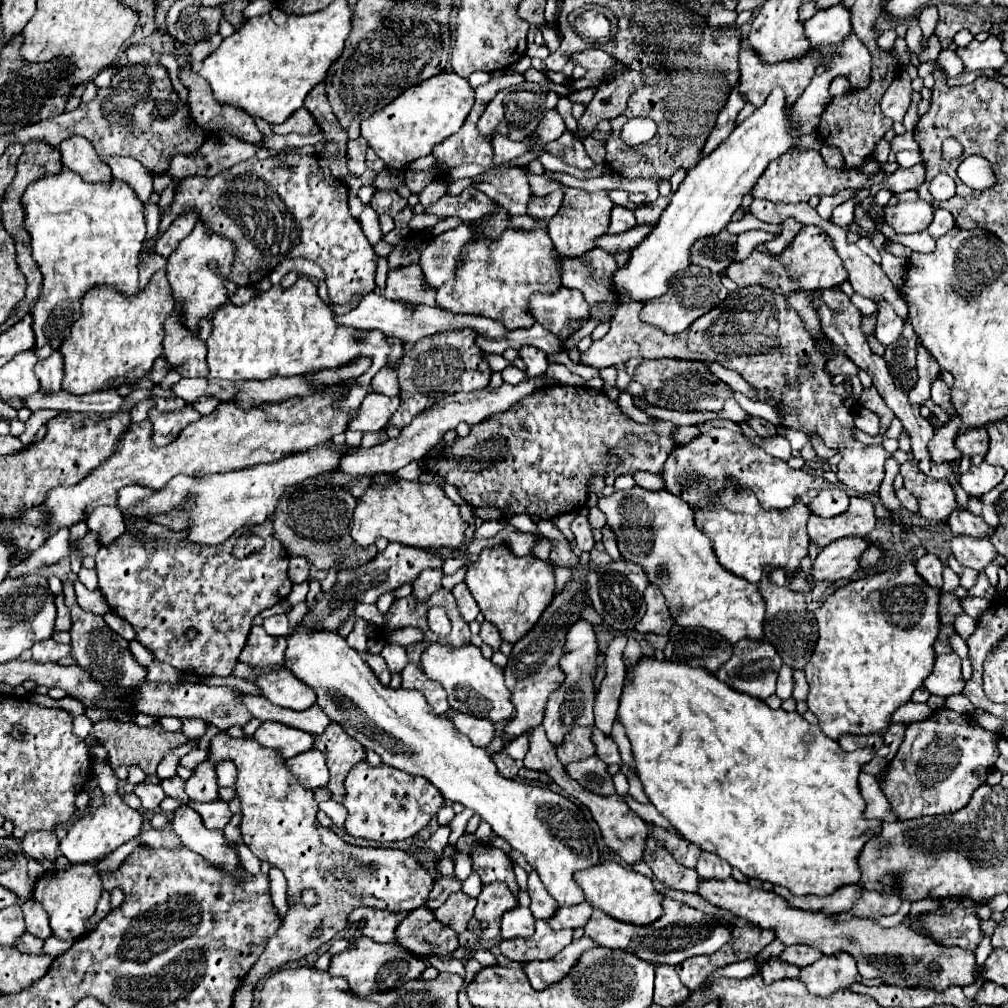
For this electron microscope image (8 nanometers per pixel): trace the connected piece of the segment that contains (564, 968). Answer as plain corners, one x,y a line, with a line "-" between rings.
582,936
578,940
572,940
572,944
568,944
558,956
544,960
544,962
528,962
526,964
526,974
528,980
532,984
534,990
544,990
550,984
558,984
558,980
562,980
562,976
566,976
566,972
570,972
570,968
574,968
574,964
580,960
582,952
596,948
594,940
588,940
588,936

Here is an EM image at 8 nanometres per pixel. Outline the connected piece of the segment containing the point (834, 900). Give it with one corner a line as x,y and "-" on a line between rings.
846,884
838,888
830,896
794,896
790,890
786,890
786,900
804,910
824,910
824,912
846,912
850,910
860,896
860,886
858,884

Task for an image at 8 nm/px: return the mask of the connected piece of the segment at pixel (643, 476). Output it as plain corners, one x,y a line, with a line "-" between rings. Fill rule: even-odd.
634,472
634,480
638,486
642,488
648,488
648,490
656,490
656,488
662,488
662,476
660,474
652,474
652,472

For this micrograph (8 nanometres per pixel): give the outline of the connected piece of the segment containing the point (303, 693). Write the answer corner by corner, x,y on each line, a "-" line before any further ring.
236,662
232,674
236,678
252,682
260,690
260,696
282,708
306,710
310,704
316,702
314,690
302,684
288,668
278,666
260,670
260,668
250,668
250,664

